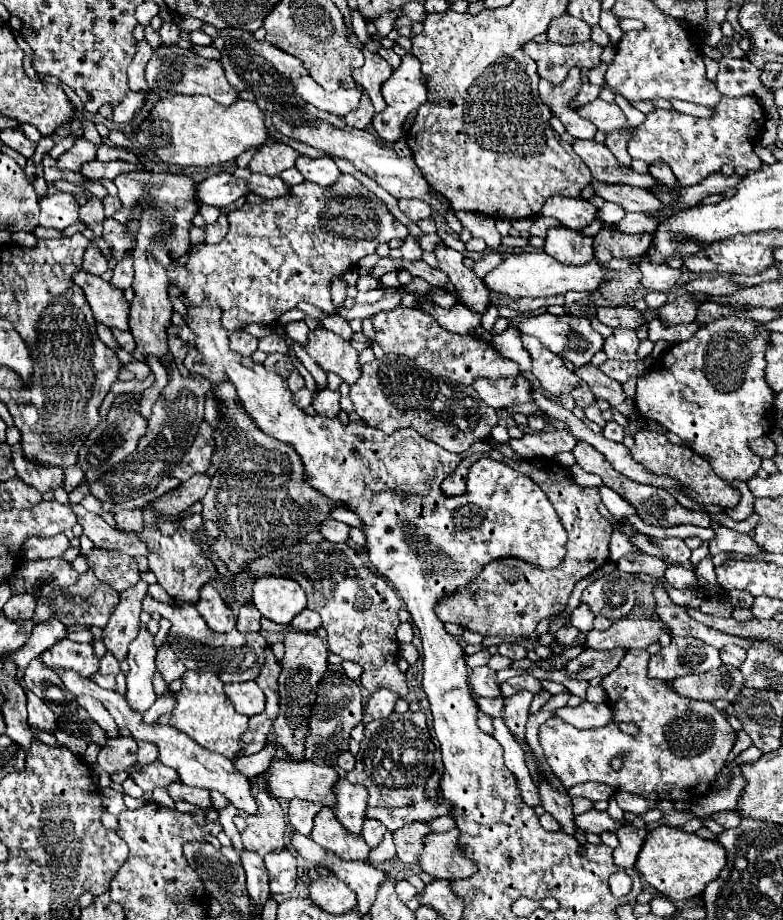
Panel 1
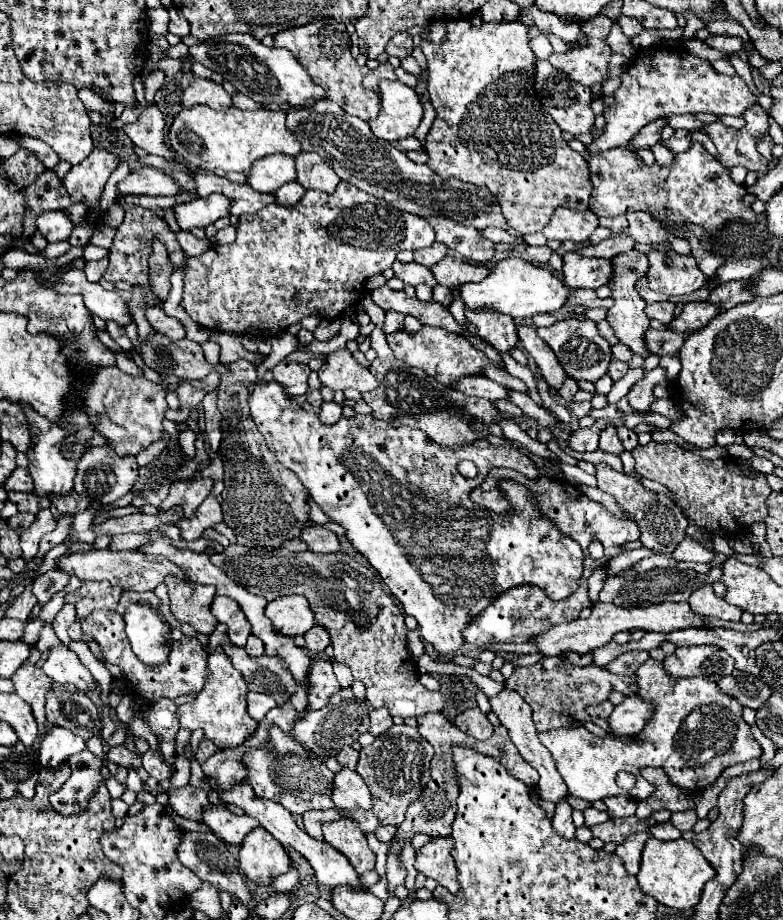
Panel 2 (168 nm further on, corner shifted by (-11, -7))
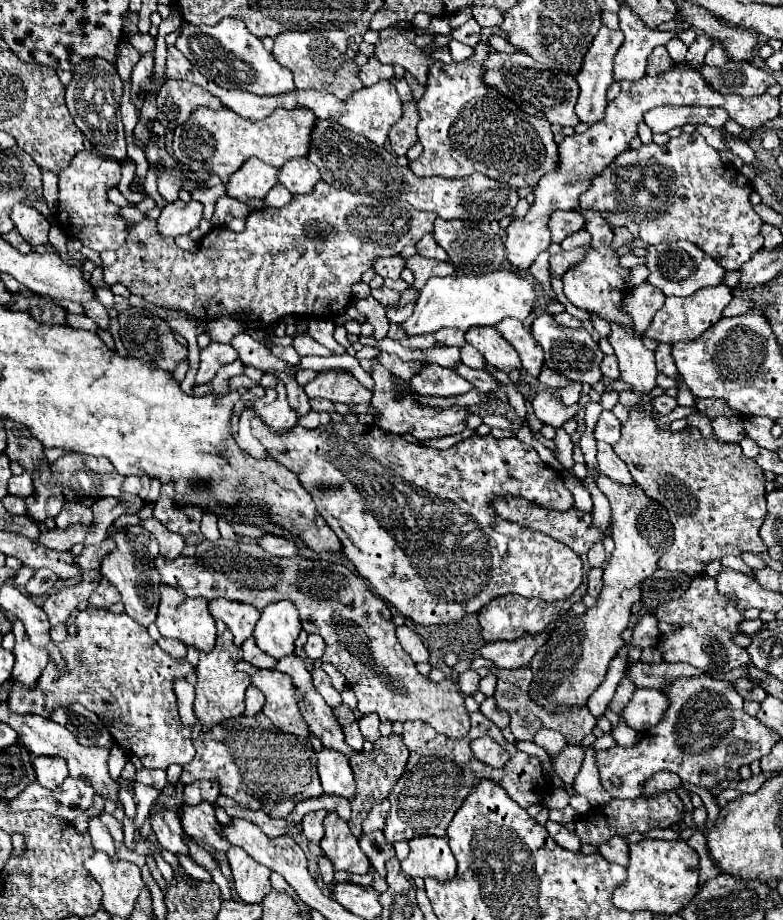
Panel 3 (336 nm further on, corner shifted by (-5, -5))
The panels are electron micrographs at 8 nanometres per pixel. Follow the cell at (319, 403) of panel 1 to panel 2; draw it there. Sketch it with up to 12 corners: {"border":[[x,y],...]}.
{"border":[[324,402],[320,408],[320,422],[334,424],[342,416],[336,402]]}

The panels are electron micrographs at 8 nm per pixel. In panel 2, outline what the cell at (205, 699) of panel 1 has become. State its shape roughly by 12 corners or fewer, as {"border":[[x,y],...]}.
{"border":[[222,648],[184,728],[218,748],[236,748],[258,728],[246,712],[248,684]]}

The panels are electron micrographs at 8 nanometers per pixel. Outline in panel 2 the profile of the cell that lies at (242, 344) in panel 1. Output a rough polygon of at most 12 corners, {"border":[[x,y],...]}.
{"border":[[256,366],[218,386],[224,522],[238,544],[298,538],[308,492],[248,410]]}

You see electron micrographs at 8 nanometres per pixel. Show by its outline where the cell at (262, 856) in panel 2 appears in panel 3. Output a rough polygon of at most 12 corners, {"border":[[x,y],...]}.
{"border":[[238,846],[226,856],[238,896],[260,904],[270,888],[272,870]]}

